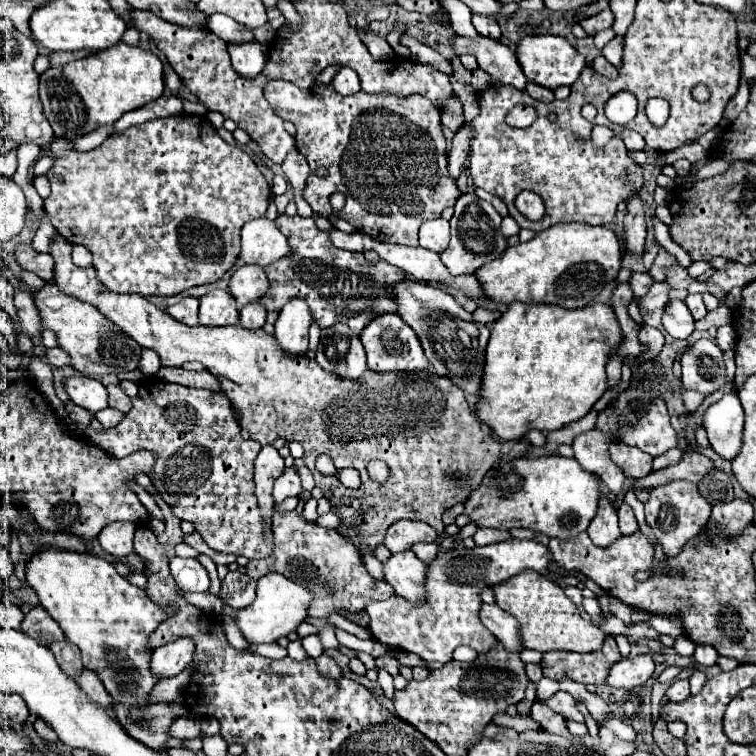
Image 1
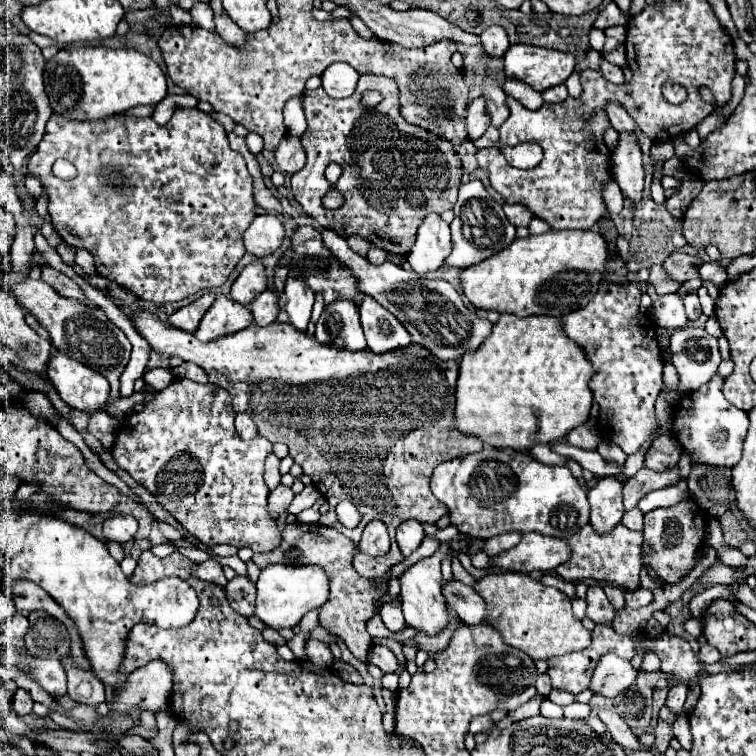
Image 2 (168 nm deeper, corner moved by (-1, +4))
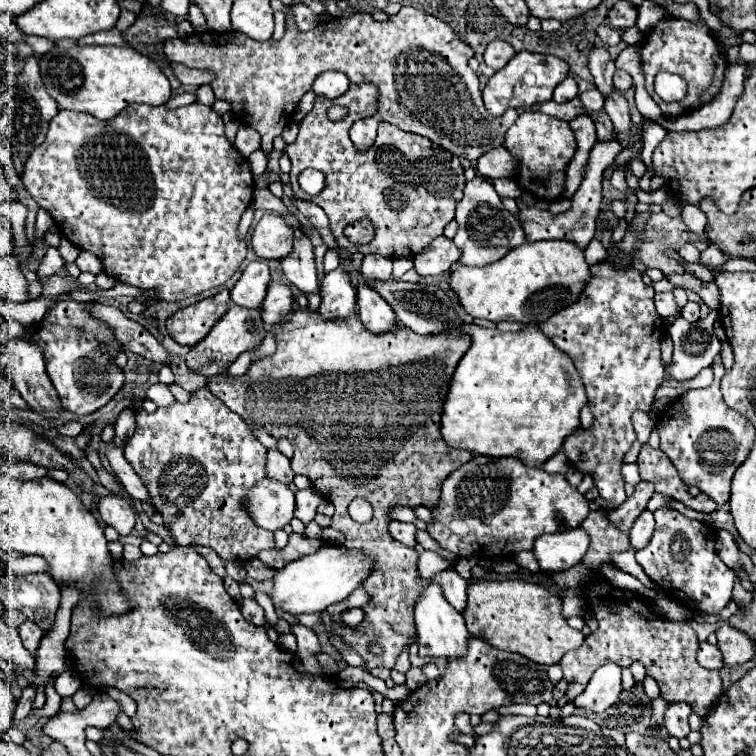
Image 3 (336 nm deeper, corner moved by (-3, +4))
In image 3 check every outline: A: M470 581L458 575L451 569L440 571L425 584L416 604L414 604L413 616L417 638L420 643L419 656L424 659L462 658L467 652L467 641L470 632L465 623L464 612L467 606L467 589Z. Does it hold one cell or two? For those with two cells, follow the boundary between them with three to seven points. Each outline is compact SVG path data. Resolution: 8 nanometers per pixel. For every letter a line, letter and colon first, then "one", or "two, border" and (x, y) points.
A: two, border (433, 581), (439, 585), (443, 596), (460, 614)

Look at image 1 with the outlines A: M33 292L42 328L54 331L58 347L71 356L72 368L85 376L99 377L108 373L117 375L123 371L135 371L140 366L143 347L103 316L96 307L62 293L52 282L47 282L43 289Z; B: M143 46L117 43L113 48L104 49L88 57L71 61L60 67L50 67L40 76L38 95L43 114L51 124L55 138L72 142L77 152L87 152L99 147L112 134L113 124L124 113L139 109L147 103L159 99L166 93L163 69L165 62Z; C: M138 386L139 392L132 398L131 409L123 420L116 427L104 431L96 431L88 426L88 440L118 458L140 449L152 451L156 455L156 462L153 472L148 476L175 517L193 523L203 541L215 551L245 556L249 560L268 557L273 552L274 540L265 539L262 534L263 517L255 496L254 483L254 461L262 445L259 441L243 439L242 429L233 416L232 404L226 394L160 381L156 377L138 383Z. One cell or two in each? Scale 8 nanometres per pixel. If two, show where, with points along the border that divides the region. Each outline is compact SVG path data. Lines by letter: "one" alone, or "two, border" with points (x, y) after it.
A: one
B: two, border (111, 126), (104, 125), (71, 141)
C: one

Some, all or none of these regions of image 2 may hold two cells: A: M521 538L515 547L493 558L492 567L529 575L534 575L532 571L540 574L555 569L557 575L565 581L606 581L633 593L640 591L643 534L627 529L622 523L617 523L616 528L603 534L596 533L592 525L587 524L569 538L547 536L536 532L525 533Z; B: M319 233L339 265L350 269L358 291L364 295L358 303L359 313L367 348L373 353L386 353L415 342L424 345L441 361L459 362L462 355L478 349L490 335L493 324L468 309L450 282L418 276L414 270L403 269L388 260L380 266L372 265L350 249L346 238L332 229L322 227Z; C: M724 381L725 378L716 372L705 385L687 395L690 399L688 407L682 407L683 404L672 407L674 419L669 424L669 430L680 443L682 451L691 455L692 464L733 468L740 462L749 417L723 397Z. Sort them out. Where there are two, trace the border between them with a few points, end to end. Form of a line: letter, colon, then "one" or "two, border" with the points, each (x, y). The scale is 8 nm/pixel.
A: two, border (567, 538), (571, 554), (567, 560), (555, 569)
B: two, border (364, 295), (372, 296), (384, 307), (404, 327), (413, 341)
C: one

